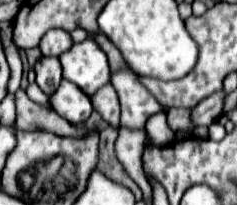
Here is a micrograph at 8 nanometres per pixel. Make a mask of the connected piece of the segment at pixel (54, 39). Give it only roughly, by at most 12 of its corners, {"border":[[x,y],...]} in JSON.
{"border":[[49,29],[39,43],[43,55],[59,57],[71,45],[63,29]]}

